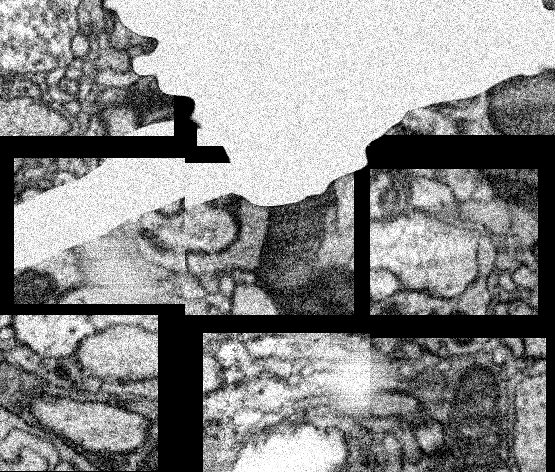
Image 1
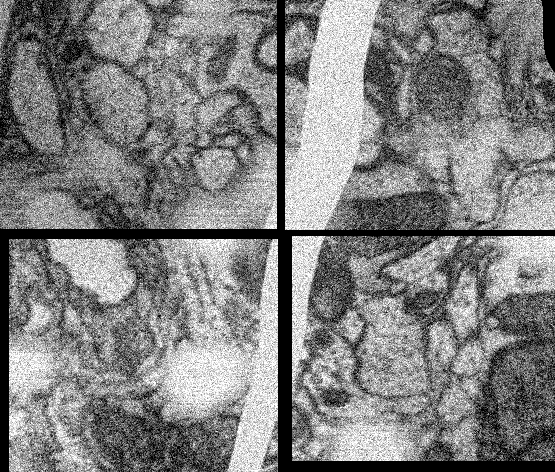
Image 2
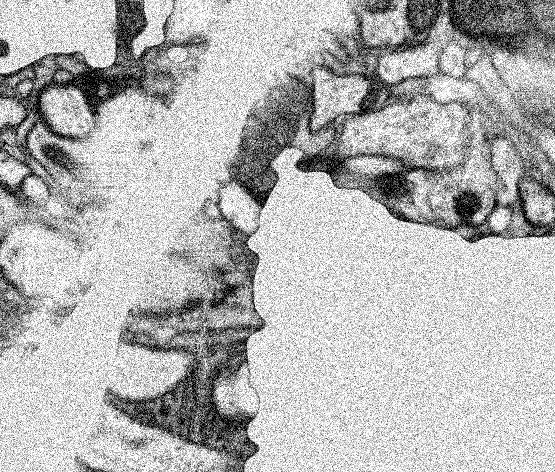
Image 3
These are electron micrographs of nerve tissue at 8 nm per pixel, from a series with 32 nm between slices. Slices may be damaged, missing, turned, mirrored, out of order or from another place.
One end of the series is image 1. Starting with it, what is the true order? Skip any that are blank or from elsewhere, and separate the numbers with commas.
1, 2, 3

